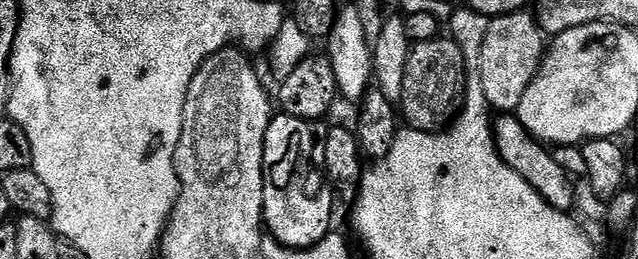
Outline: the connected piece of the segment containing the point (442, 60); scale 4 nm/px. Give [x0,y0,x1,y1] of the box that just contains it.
[402,36,465,132]

